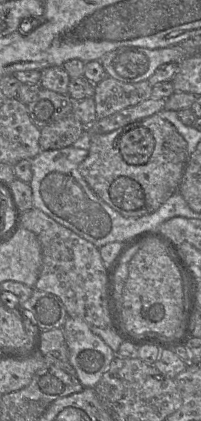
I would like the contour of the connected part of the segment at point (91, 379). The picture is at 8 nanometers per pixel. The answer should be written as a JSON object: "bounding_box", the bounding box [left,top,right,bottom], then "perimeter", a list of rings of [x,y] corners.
{"bounding_box":[62,316,115,388],"perimeter":[[[68,316],[62,329],[69,350],[68,361],[75,369],[77,379],[84,388],[94,388],[115,353],[80,318]]]}

